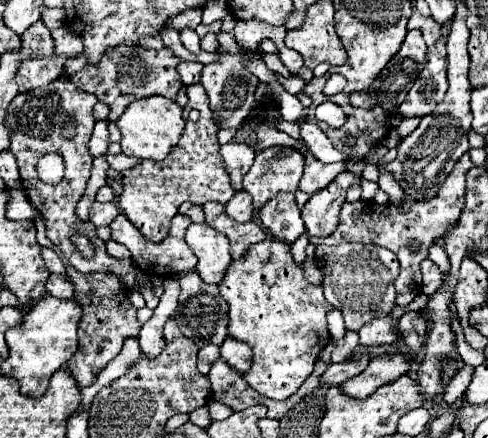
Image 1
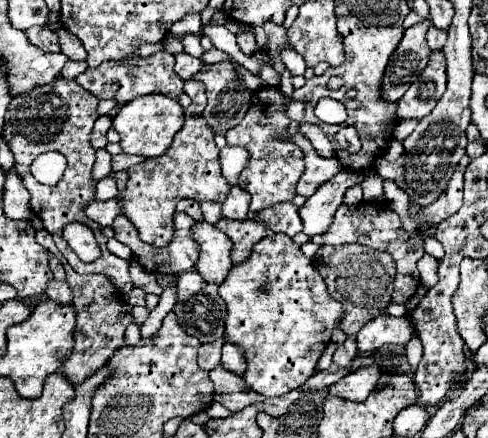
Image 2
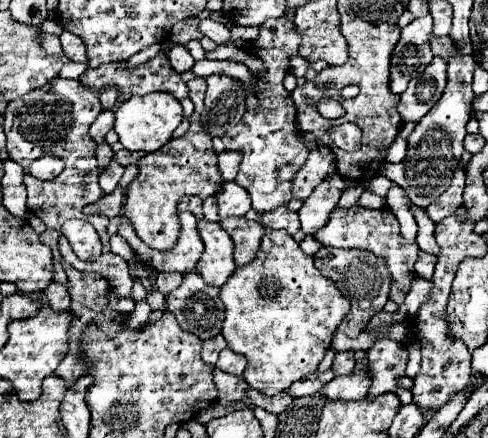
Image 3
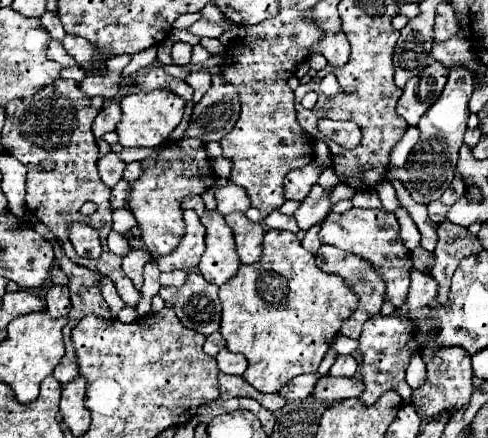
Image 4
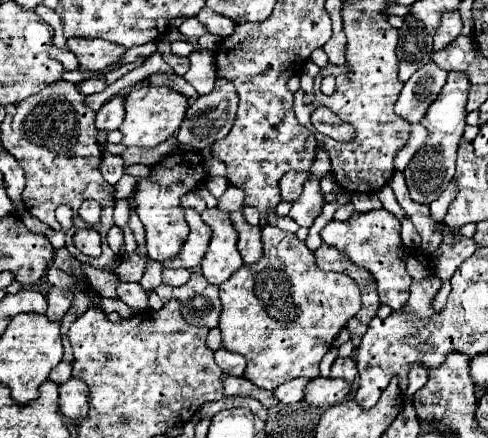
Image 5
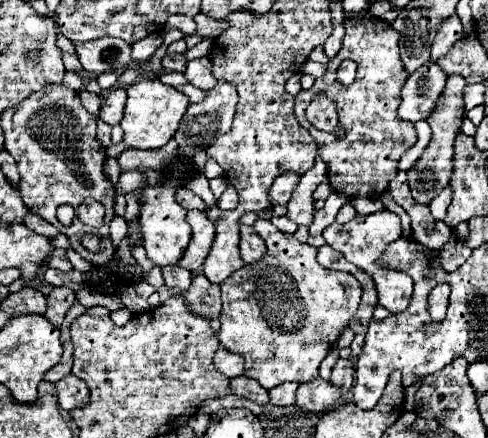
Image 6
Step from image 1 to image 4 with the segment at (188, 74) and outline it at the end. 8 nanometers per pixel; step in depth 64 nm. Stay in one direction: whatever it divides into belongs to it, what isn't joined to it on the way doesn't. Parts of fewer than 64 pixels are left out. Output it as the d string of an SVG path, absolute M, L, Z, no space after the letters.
M176 42L172 46L174 64L188 64L190 62L190 54L192 54L192 46L186 44L186 42Z

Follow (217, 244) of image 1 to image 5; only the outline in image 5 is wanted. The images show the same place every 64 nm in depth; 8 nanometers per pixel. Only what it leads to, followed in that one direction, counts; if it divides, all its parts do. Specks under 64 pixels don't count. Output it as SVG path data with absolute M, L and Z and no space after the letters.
M204 212L202 220L212 226L212 240L202 260L202 274L212 284L228 280L244 262L236 248L236 230L226 212Z

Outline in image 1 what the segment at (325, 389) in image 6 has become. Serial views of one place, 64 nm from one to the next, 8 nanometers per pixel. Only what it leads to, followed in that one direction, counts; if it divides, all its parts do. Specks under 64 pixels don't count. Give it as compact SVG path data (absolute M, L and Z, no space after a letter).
M392 352L392 354L382 354L370 360L368 368L354 376L352 380L346 380L346 384L340 386L340 390L356 400L362 400L364 396L372 394L378 386L386 382L394 382L402 374L410 370L410 358Z

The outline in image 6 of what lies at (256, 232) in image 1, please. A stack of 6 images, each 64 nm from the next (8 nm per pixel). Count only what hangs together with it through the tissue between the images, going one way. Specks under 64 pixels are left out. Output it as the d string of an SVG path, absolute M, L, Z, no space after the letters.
M240 226L240 254L244 258L246 264L254 264L258 260L264 258L264 240L262 236L258 236L252 226Z

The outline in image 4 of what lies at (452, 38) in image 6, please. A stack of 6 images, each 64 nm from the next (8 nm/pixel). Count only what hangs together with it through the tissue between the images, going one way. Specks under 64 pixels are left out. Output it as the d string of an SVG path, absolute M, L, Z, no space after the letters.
M440 4L436 8L436 24L434 24L434 42L446 42L448 38L460 32L460 24L456 20L456 12L448 4Z

